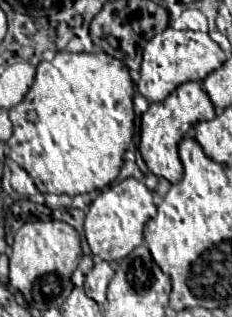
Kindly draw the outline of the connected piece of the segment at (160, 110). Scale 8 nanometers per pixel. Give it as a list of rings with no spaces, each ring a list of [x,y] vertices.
[[[186,82],[180,84],[164,102],[154,102],[150,104],[148,112],[142,116],[140,124],[140,154],[150,168],[152,174],[166,178],[168,182],[178,182],[182,178],[182,162],[178,158],[178,142],[180,138],[188,132],[190,126],[202,120],[212,120],[214,114],[214,104],[202,90],[200,82]]]

